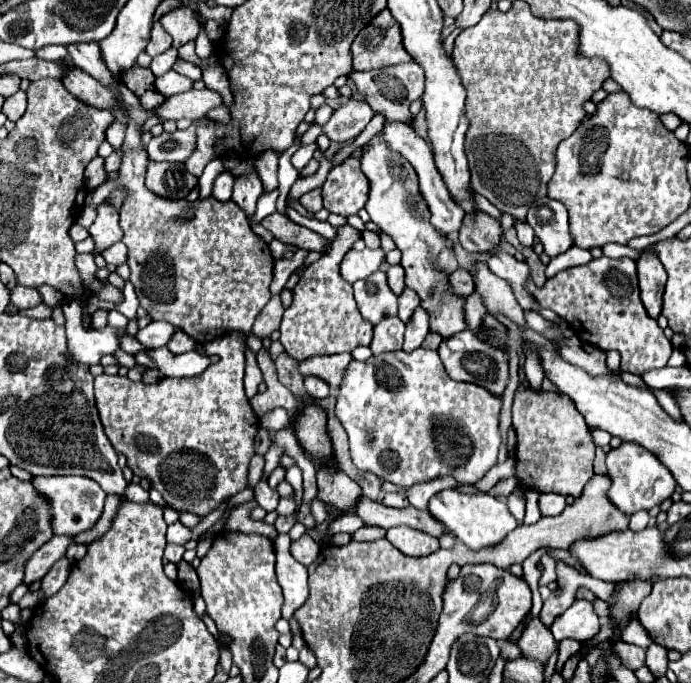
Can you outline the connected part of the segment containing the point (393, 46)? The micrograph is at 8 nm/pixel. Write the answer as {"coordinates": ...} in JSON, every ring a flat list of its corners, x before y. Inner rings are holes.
{"coordinates":[[381,11,379,17,371,21,353,41,353,69,369,71,377,67,389,67,403,61,413,61,407,55,399,23,389,15,389,11]]}

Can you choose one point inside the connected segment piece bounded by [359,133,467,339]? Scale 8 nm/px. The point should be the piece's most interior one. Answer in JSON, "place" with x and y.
{"place":[395,204]}

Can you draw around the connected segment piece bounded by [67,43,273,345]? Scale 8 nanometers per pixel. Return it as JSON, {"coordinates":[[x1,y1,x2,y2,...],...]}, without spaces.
{"coordinates":[[81,43,67,49,77,67,115,93,119,111,123,113,125,141,121,147,123,163,119,167,119,177,88,193,84,204,98,206,106,198,106,190,127,189,129,197,121,207,121,229,125,233,123,243,129,249,127,265,131,267,131,283,141,307,151,319,169,321,201,345,231,331,251,335,255,317,267,299,271,299,269,283,273,279,273,259,269,245,249,229,247,217,233,201,219,203,213,197,193,203,187,199,155,199,143,183,149,159,141,143,141,127,149,111,123,103,117,91,119,83,103,63,97,43]]}

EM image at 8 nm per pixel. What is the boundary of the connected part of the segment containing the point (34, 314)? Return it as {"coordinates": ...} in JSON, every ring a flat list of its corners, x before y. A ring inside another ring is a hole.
{"coordinates":[[42,303,34,308,21,310,20,313,32,319,43,320,50,318,51,311,50,307]]}

